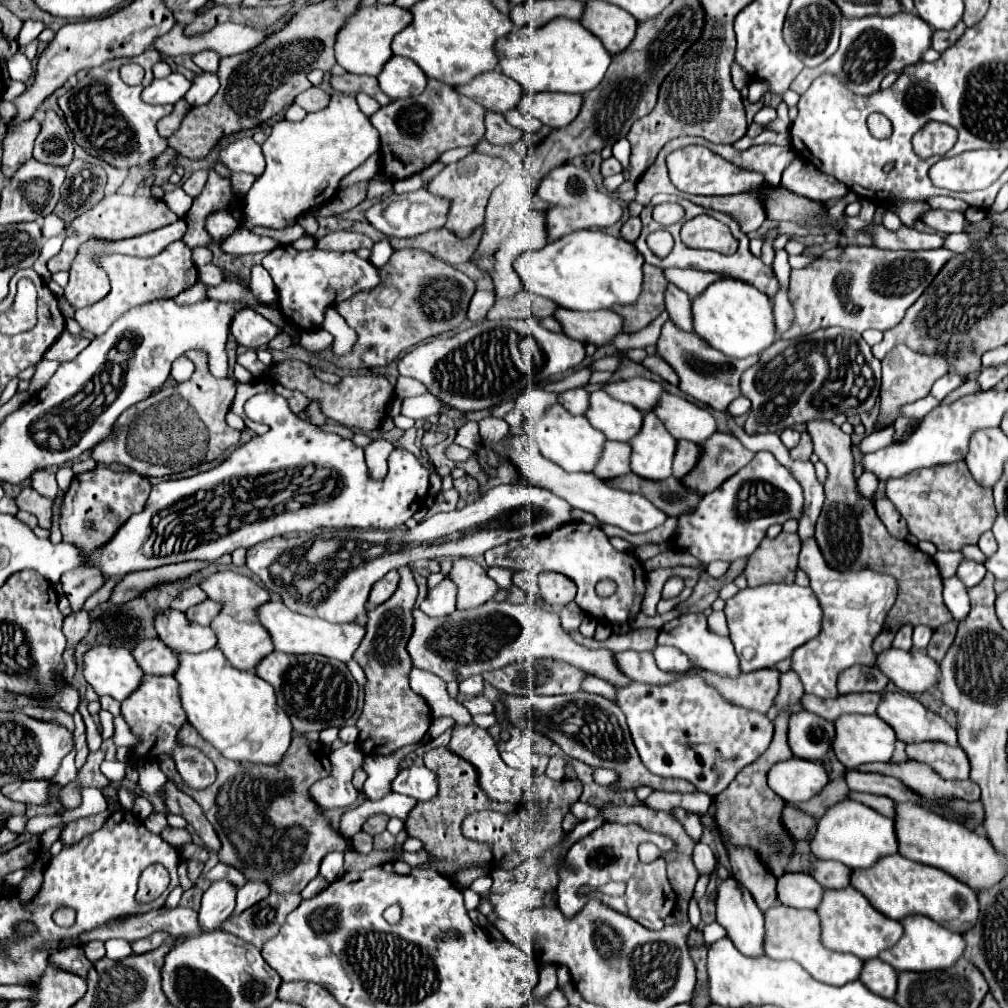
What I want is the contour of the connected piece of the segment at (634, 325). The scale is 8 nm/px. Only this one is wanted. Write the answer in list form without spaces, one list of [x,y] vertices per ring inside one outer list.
[[[643,264],[643,290],[637,302],[627,306],[613,306],[613,312],[617,312],[623,318],[623,332],[637,332],[645,328],[665,310],[665,284],[667,280],[661,268]]]

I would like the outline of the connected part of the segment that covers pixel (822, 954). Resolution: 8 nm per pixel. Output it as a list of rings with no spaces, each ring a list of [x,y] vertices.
[[[775,904],[765,912],[765,956],[773,960],[795,960],[799,962],[815,980],[843,986],[859,978],[863,962],[853,954],[841,954],[823,948],[819,940],[819,916],[815,910],[797,910],[783,904]]]

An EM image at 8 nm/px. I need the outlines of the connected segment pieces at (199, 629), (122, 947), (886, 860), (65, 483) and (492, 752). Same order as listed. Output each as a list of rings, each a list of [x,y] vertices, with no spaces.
[[[167,608],[155,614],[155,630],[157,636],[173,650],[173,652],[205,652],[207,648],[215,648],[217,640],[209,626],[193,624],[179,610]]]
[[[107,940],[105,948],[107,948],[107,958],[113,958],[113,960],[123,960],[133,954],[131,944],[125,940]]]
[[[901,854],[883,856],[871,868],[851,870],[849,882],[855,890],[859,890],[881,914],[901,920],[907,914],[925,914],[933,918],[937,924],[945,926],[951,932],[965,934],[977,922],[979,904],[977,892],[973,892],[967,884],[949,876],[947,872],[925,866],[919,862],[911,862]]]
[[[61,466],[61,468],[57,470],[57,482],[59,482],[61,490],[67,490],[67,488],[69,488],[73,476],[75,476],[75,472],[71,470],[71,466]]]
[[[467,724],[467,726],[453,726],[453,740],[449,744],[449,748],[453,752],[457,752],[459,756],[465,756],[465,760],[473,762],[473,766],[479,772],[479,782],[481,788],[497,802],[513,802],[519,804],[521,796],[523,796],[523,788],[521,782],[517,780],[517,770],[505,766],[505,762],[499,756],[497,744],[491,738],[491,734],[485,728],[479,728],[475,724]]]

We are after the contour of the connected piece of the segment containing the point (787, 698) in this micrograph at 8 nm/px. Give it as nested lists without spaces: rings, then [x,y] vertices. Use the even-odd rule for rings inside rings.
[[[793,670],[783,672],[781,674],[781,690],[775,698],[775,706],[777,708],[787,708],[791,704],[797,704],[803,694],[805,694],[805,688],[803,688],[797,672],[793,672]]]

